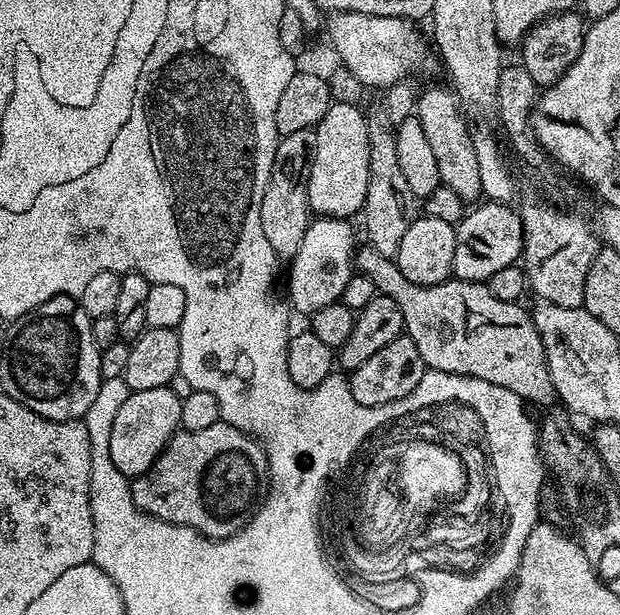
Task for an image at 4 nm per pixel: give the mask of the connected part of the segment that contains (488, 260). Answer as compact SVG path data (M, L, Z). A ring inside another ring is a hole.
M483 202L484 205L469 210L463 216L462 222L457 224L457 245L453 257L453 276L470 283L487 282L494 273L501 271L506 266L515 264L522 256L523 249L523 223L521 214L509 204Z

